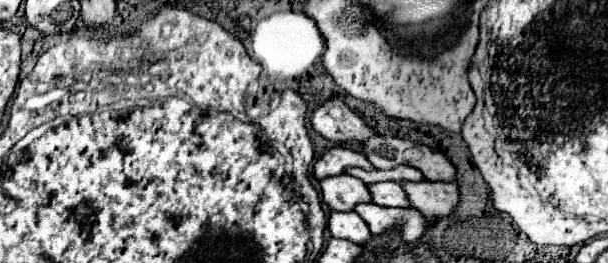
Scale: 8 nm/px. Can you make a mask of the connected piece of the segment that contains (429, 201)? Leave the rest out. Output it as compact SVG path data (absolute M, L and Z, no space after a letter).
M419 180L419 182L401 182L401 186L411 206L421 210L421 214L429 220L447 216L459 202L459 190L455 182Z

